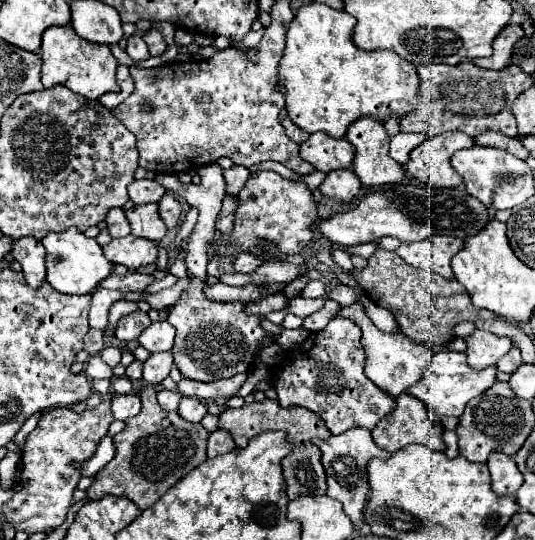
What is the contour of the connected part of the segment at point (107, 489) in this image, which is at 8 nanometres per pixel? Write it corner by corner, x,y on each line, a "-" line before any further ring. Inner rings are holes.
153,387
141,391
141,401
143,409
137,417
131,417
125,421
125,429
113,437
115,441
115,457
97,473
95,483
87,489
89,499
101,499
105,495
115,495
115,497
127,497
133,501
141,511
149,509
169,487
173,487
179,479
183,479
189,471
199,467
207,459
207,437
209,431
201,423
189,423
179,417
179,413
165,413
159,409
159,403
155,401
157,391

